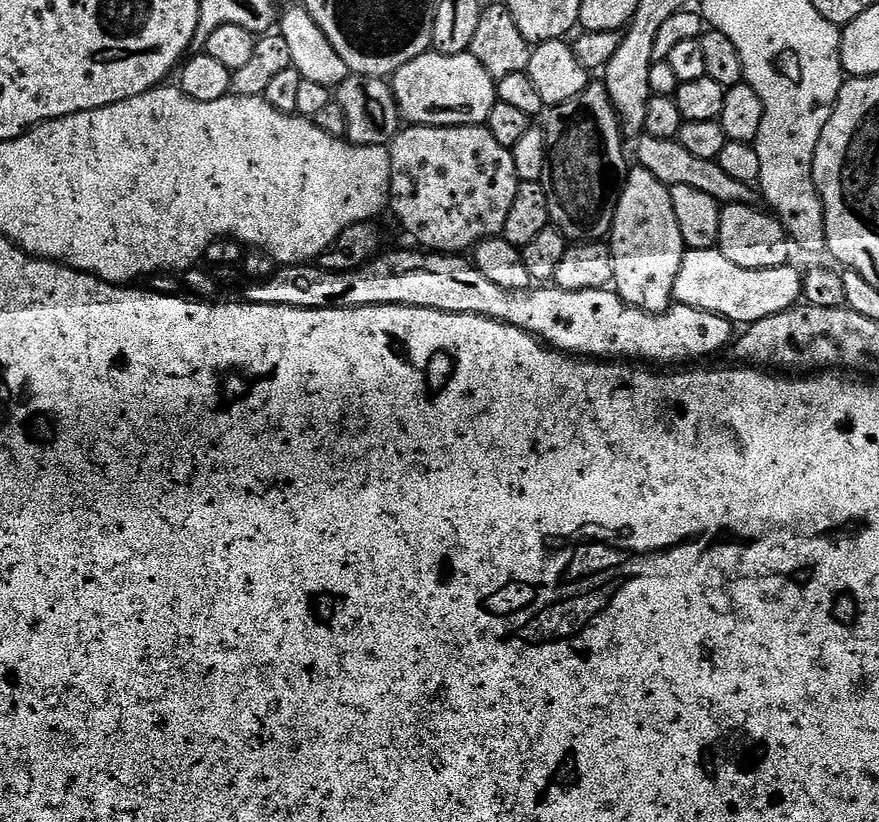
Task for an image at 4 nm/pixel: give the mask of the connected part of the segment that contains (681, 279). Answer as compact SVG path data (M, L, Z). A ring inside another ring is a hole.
M719 247L707 248L706 250L694 250L693 248L687 249L682 258L682 266L678 270L678 278L674 282L674 290L672 291L672 299L677 304L685 304L686 306L694 306L698 310L706 310L710 314L718 314L722 318L732 321L736 326L747 326L758 322L762 318L770 318L770 314L782 314L782 310L790 310L795 304L801 303L802 293L804 290L804 278L801 269L792 268L791 263L783 264L777 268L770 270L750 270L742 266L734 266L734 262L730 262L730 258L726 258L726 254L720 252Z

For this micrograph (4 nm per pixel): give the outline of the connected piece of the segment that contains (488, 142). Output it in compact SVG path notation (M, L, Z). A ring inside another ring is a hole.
M414 124L401 127L388 148L392 181L390 212L417 240L421 249L430 252L464 254L483 240L499 237L510 215L514 194L518 194L520 175L516 173L511 148L504 148L486 126L464 124L461 128L435 128Z

